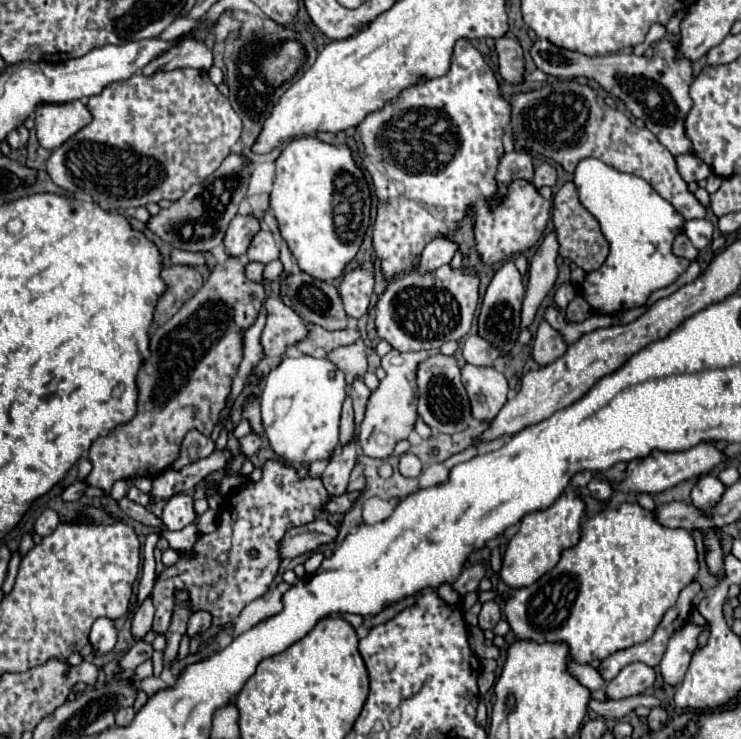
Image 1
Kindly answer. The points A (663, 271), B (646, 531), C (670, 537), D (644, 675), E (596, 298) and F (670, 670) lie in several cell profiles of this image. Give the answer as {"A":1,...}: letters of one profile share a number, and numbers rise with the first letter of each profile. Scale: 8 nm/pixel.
{"A":1,"B":2,"C":2,"D":3,"E":1,"F":4}

